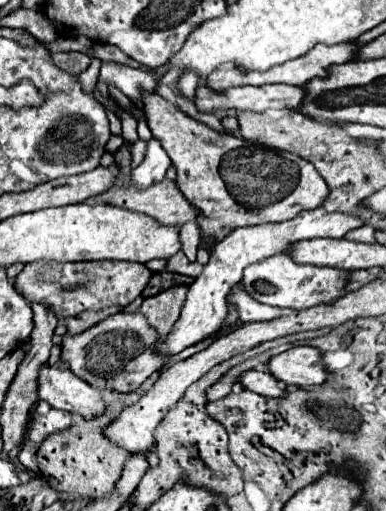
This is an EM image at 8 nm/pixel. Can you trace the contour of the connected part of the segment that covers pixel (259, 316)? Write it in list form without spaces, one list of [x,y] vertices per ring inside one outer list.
[[[234,286],[234,290],[230,294],[234,294],[234,302],[238,302],[238,314],[240,314],[242,324],[266,322],[266,320],[274,320],[274,318],[288,314],[288,310],[284,310],[284,308],[260,304],[258,300],[250,298],[250,294],[246,294],[244,290],[238,290],[238,286]]]

